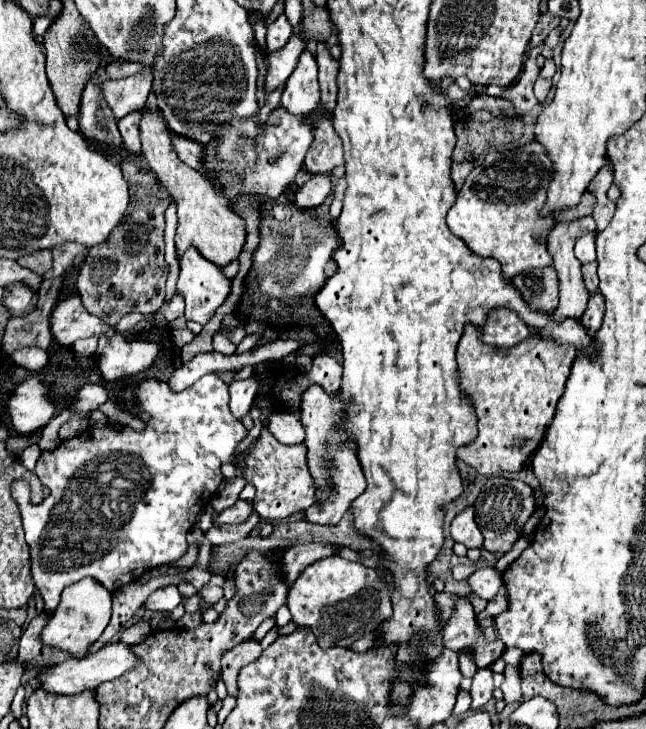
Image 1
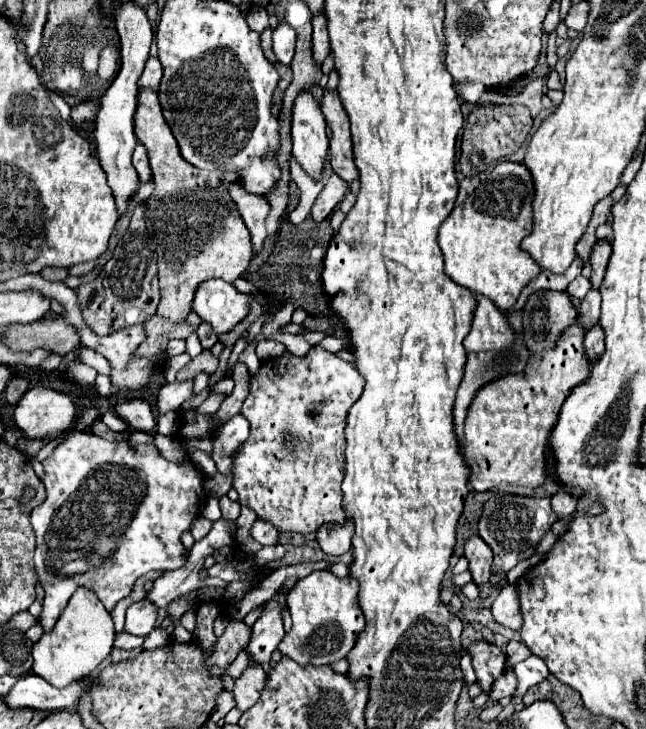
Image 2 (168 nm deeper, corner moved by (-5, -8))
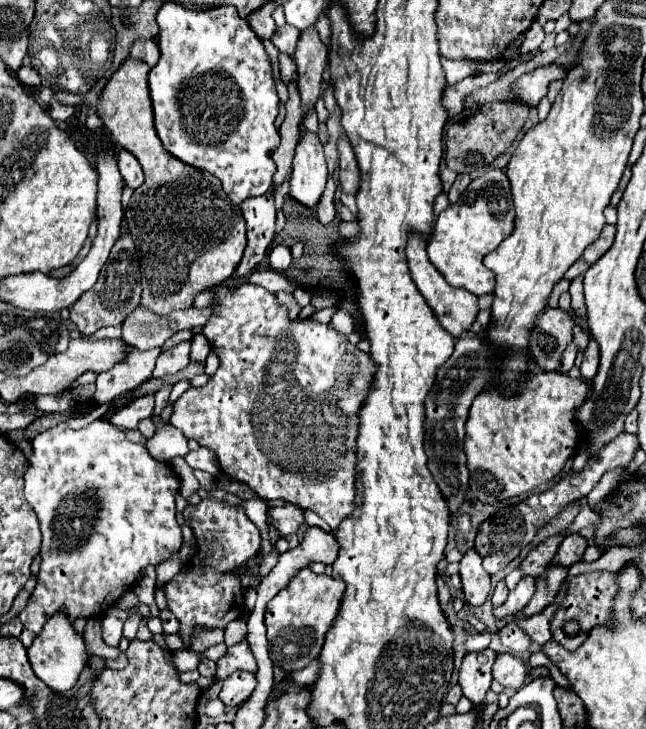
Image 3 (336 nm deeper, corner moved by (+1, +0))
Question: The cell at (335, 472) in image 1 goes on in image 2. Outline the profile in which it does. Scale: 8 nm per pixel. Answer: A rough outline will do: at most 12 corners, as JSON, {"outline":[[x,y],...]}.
{"outline":[[352,524],[322,526],[318,546],[332,556],[350,548]]}

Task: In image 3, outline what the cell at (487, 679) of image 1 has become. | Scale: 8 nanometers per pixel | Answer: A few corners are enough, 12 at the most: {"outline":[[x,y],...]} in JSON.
{"outline":[[498,654],[492,676],[504,688],[522,688],[526,664]]}

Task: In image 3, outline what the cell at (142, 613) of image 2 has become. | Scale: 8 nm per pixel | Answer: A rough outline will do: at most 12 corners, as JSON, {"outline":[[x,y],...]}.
{"outline":[[116,608],[102,616],[102,640],[108,646],[118,646],[122,624]]}

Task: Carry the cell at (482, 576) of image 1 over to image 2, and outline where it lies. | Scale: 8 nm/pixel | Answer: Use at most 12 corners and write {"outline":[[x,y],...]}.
{"outline":[[508,584],[490,606],[494,620],[518,630],[522,614],[518,592]]}

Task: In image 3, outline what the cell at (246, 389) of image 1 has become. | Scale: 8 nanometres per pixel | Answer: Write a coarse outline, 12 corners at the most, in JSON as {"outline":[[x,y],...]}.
{"outline":[[208,448],[188,452],[184,460],[190,468],[220,474],[218,460]]}

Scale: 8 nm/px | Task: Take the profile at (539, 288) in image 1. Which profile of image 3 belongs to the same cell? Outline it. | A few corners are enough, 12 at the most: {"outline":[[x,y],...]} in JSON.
{"outline":[[546,308],[530,350],[542,370],[562,372],[574,322]]}

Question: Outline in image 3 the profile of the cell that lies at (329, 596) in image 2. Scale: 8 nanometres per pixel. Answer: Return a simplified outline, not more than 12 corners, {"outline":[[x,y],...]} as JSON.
{"outline":[[304,568],[268,602],[274,666],[318,658],[344,582]]}

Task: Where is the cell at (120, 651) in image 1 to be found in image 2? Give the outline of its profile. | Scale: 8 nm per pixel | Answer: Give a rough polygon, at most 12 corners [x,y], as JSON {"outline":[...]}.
{"outline":[[28,674],[6,694],[10,708],[66,710],[94,688],[78,680],[54,688]]}

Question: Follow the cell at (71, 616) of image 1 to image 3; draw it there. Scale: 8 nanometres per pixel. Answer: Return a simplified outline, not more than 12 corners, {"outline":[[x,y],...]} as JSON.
{"outline":[[54,614],[28,648],[34,674],[68,692],[86,664],[84,638]]}

